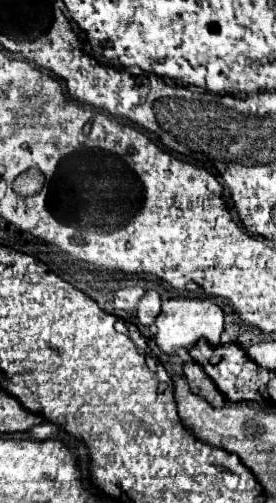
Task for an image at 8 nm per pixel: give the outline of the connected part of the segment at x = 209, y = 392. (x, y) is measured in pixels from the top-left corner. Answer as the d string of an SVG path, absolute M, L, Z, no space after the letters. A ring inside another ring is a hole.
M187 362L183 372L185 372L185 378L187 378L189 388L191 388L193 394L205 398L215 408L219 408L219 406L223 406L227 402L223 392L215 386L213 380L209 380L209 376L203 372L203 368L197 362Z

